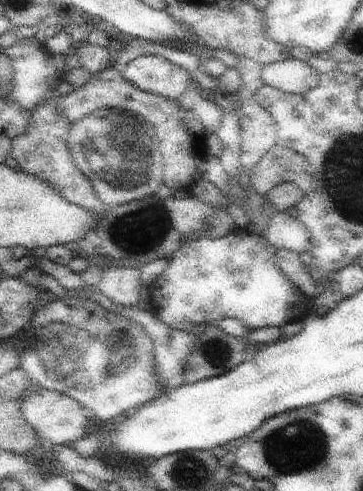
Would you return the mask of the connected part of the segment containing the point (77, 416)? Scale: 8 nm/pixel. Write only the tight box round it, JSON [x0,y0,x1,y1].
[21,387,94,444]

